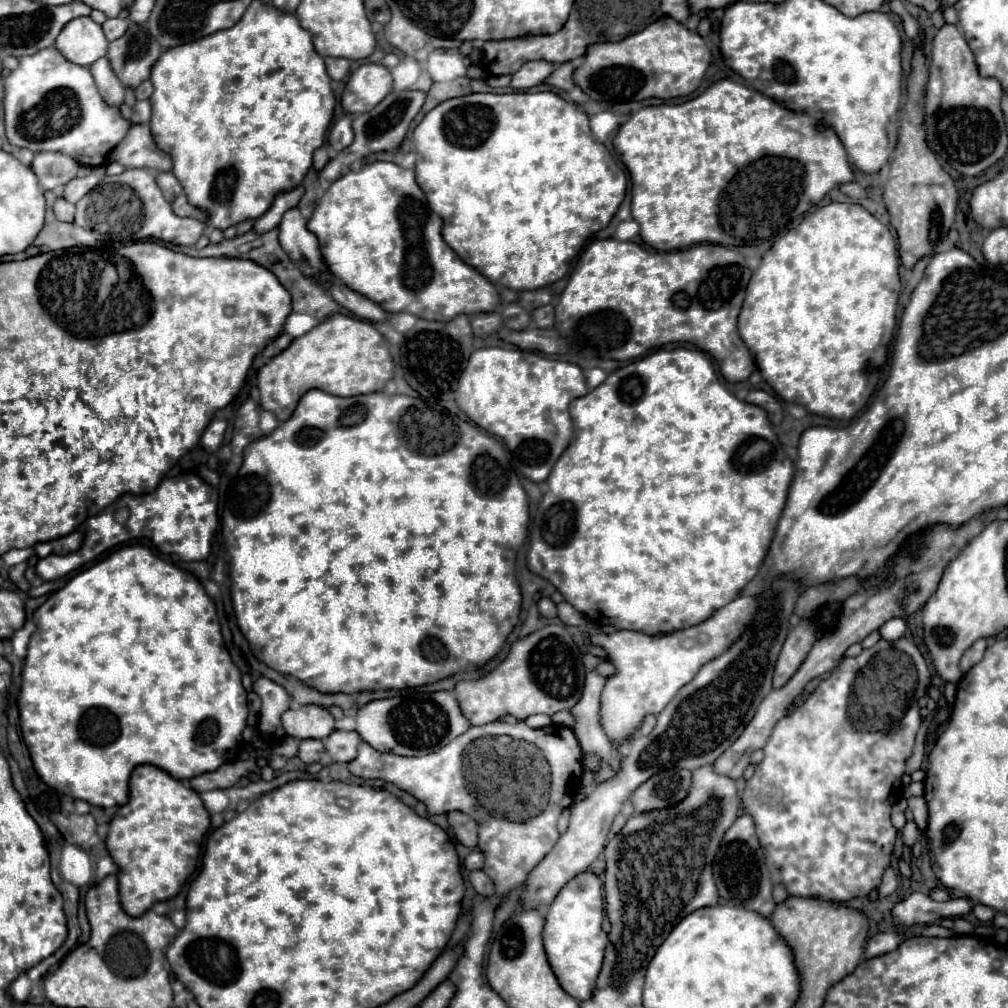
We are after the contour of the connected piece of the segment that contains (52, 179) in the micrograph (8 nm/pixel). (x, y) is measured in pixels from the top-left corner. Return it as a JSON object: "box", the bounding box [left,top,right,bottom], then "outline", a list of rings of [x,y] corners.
{"box":[32,152,80,190],"outline":[[[36,152],[32,170],[44,190],[56,190],[66,186],[72,178],[76,178],[80,164],[66,154],[60,152]]]}

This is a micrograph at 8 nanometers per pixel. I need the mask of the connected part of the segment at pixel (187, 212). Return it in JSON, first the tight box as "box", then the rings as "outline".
{"box":[172,194,206,220],"outline":[[[180,194],[180,196],[172,202],[172,210],[174,210],[176,216],[192,216],[192,218],[202,218],[202,220],[206,218],[206,214],[204,214],[202,210],[198,210],[198,208],[194,208],[194,206],[188,204],[188,200],[186,200],[184,194]]]}

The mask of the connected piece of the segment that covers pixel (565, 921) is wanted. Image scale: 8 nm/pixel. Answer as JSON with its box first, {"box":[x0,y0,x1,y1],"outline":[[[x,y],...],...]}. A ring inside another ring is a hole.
{"box":[542,872,608,1000],"outline":[[[596,872],[576,874],[560,890],[560,894],[554,898],[546,912],[542,938],[550,968],[556,974],[562,990],[576,1000],[588,1000],[592,996],[592,988],[602,966],[604,948],[608,944],[608,936],[602,930],[602,920],[604,920],[602,880]]]}

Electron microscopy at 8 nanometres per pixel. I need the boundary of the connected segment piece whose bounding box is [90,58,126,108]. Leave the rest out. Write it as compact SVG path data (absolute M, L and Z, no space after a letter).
M106 58L102 60L96 60L92 66L90 66L90 72L96 80L96 86L100 90L100 96L104 98L104 102L108 106L114 106L114 108L120 108L122 102L124 102L124 86L120 84L120 80L114 76L112 68L110 68L110 62Z

